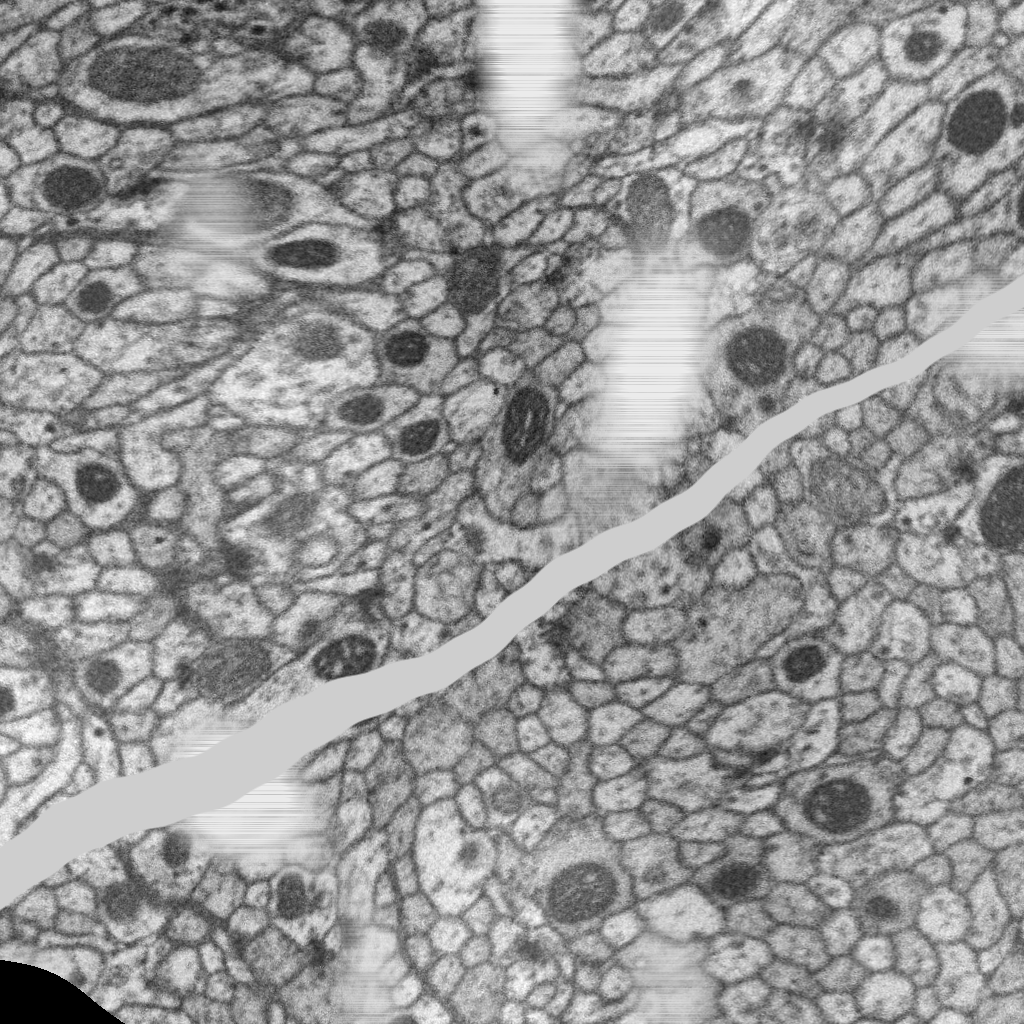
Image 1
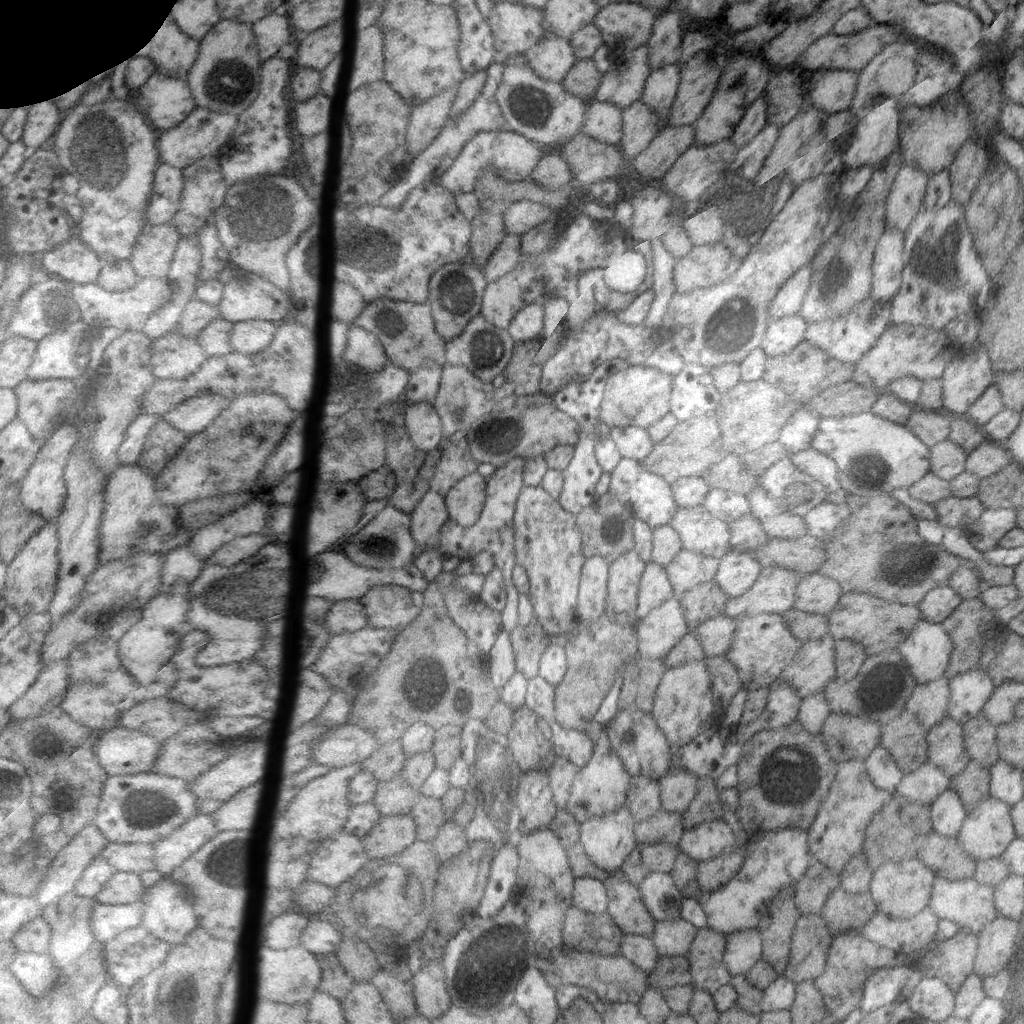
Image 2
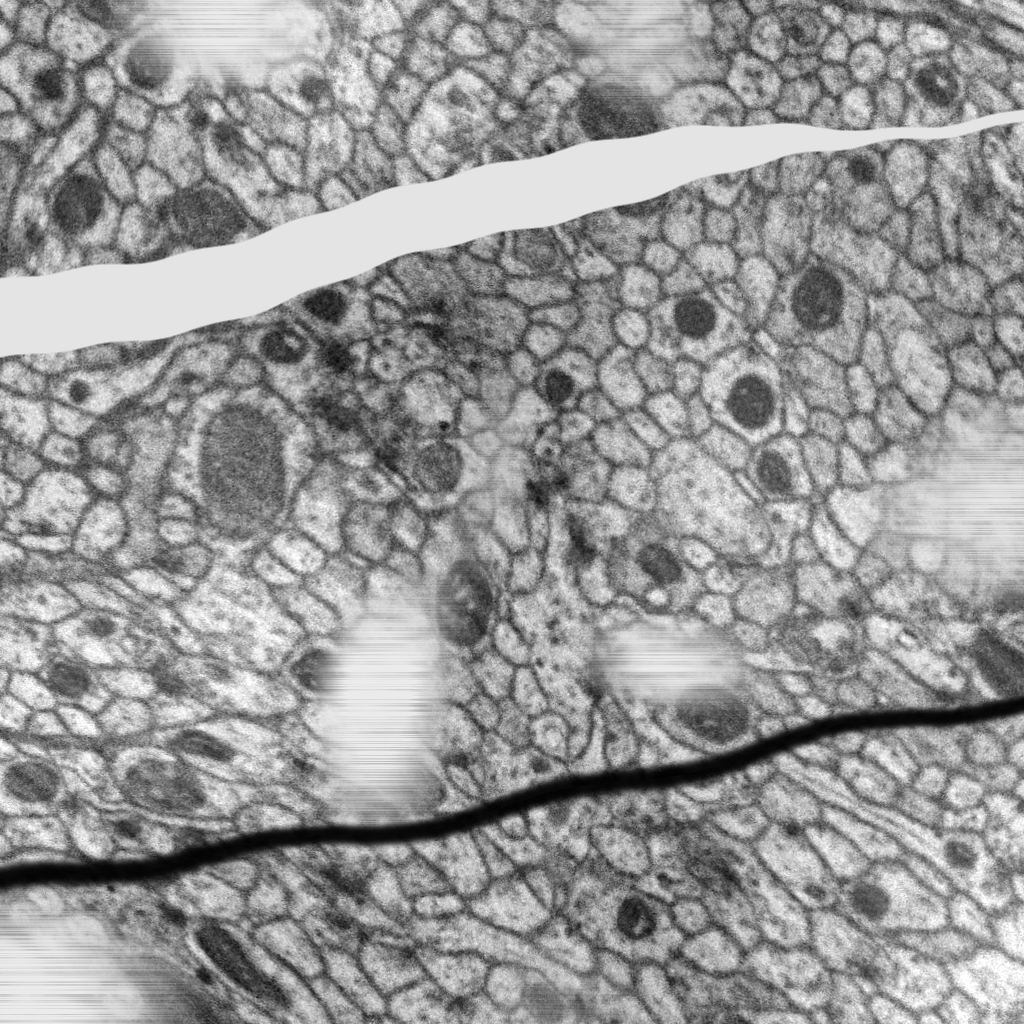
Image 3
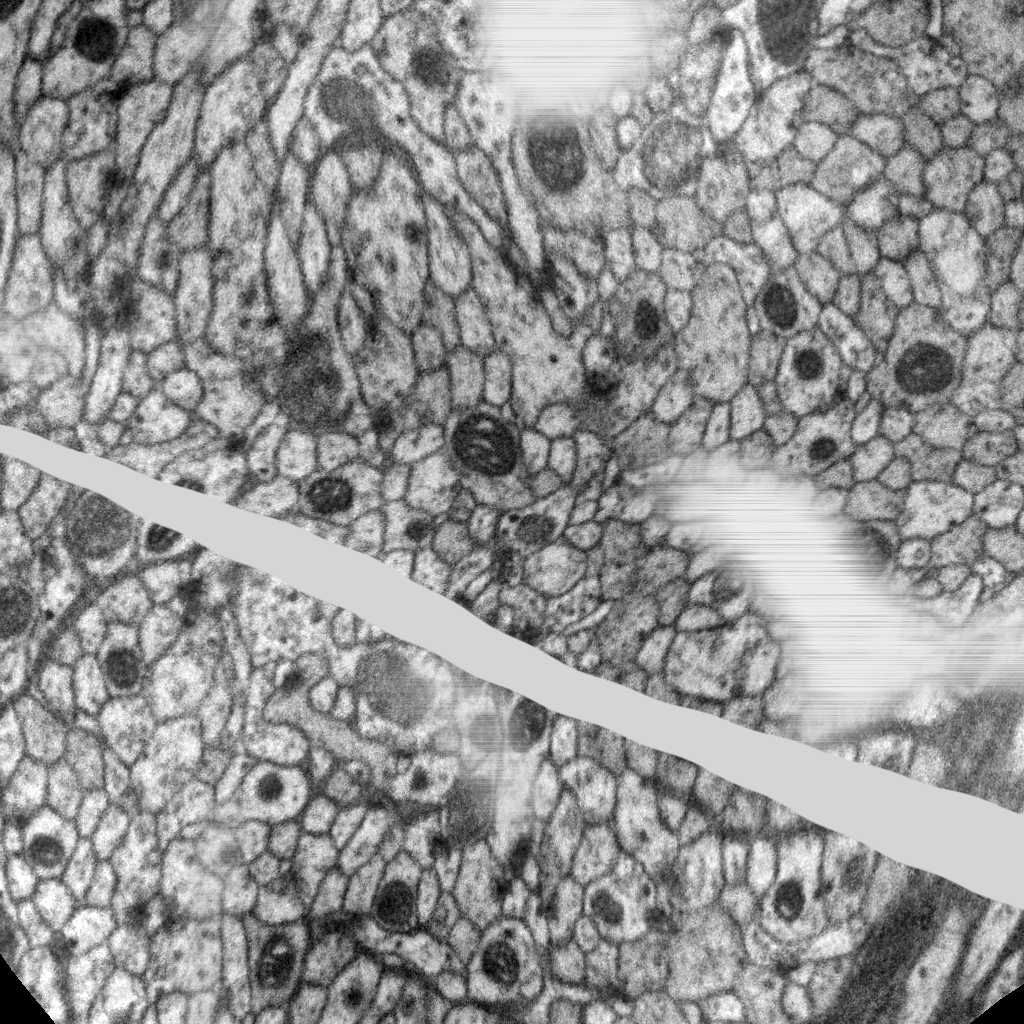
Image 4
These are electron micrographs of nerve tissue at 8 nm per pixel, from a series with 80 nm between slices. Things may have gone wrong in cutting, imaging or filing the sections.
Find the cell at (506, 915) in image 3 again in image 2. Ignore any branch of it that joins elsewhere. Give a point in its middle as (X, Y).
(134, 524)

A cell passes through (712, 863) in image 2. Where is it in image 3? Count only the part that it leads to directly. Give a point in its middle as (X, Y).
(872, 354)

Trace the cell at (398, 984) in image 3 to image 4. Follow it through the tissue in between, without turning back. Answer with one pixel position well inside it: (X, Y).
(89, 183)

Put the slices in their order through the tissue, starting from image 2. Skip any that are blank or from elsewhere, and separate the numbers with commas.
2, 1, 4, 3

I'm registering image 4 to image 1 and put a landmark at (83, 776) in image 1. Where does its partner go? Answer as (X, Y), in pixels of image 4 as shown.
(446, 991)

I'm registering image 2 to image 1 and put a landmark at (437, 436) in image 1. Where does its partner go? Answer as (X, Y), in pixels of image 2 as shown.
(486, 366)

